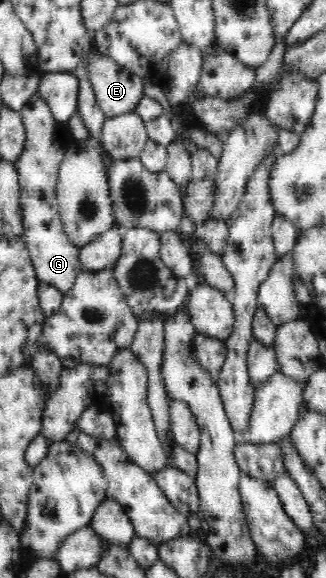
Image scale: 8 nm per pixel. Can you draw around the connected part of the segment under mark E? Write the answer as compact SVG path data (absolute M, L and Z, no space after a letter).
M94 53L88 63L82 65L83 73L88 74L90 84L94 88L96 103L106 117L114 117L128 112L134 112L138 102L144 97L144 78L125 70L107 55Z

